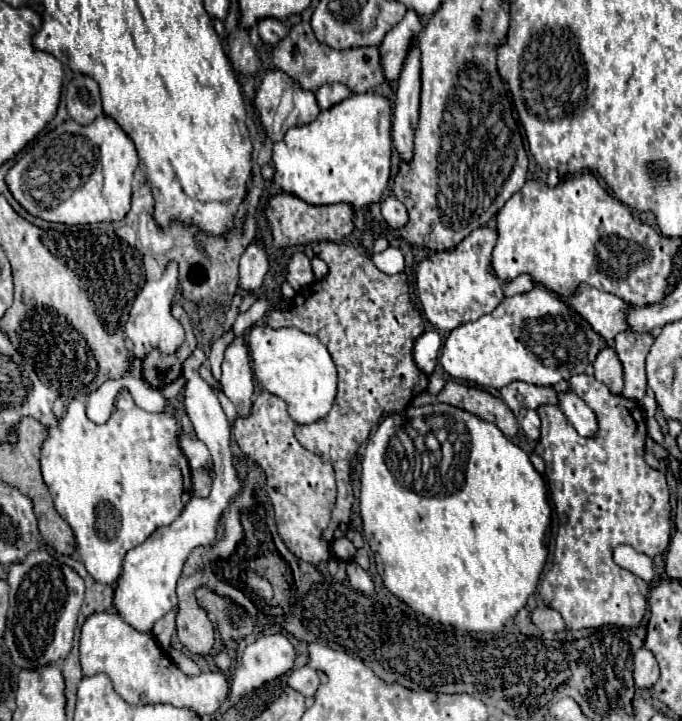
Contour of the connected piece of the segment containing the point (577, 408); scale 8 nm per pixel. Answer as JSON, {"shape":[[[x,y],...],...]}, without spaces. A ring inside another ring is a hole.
{"shape":[[[558,392],[558,408],[572,422],[572,426],[578,430],[580,436],[588,436],[596,432],[596,414],[576,394]]]}

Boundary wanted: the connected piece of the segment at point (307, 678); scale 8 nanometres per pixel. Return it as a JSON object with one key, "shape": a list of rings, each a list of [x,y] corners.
{"shape":[[[302,666],[302,668],[296,668],[290,672],[288,676],[288,686],[292,686],[294,690],[302,692],[306,698],[308,696],[314,696],[318,686],[320,686],[320,678],[318,678],[318,672],[312,670],[310,666]]]}

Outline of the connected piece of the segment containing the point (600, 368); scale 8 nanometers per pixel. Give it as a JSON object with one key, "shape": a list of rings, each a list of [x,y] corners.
{"shape":[[[602,348],[600,354],[594,360],[594,376],[600,378],[614,394],[620,394],[624,390],[624,372],[622,362],[616,356],[614,348]]]}

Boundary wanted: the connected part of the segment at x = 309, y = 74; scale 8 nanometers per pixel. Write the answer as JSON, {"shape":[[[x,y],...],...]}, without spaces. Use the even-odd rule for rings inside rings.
{"shape":[[[300,22],[292,26],[288,36],[274,48],[274,66],[284,70],[288,76],[298,80],[302,88],[306,90],[318,90],[322,84],[340,82],[348,86],[354,94],[372,92],[376,86],[380,86],[386,78],[382,72],[382,60],[378,46],[368,48],[352,48],[352,50],[334,50],[330,46],[324,46],[316,40],[310,24]]]}

